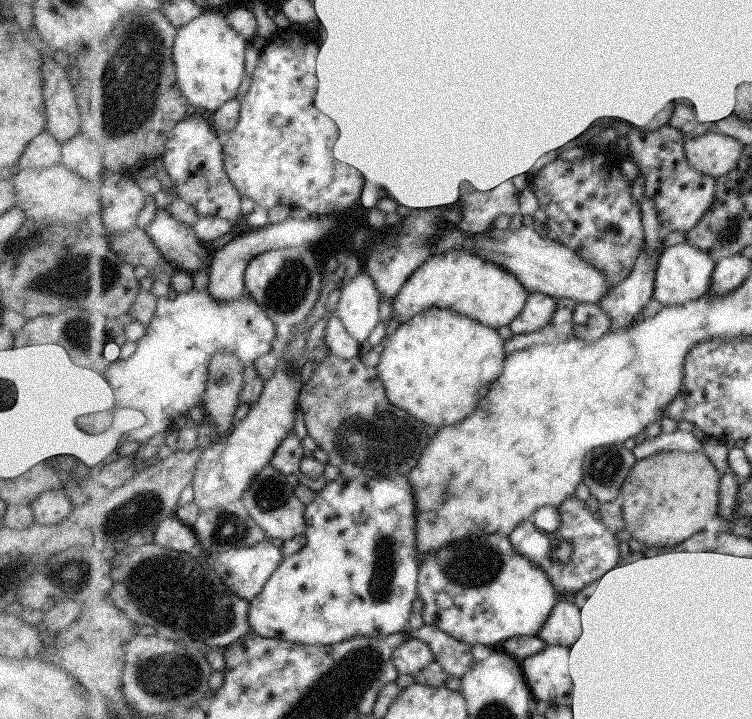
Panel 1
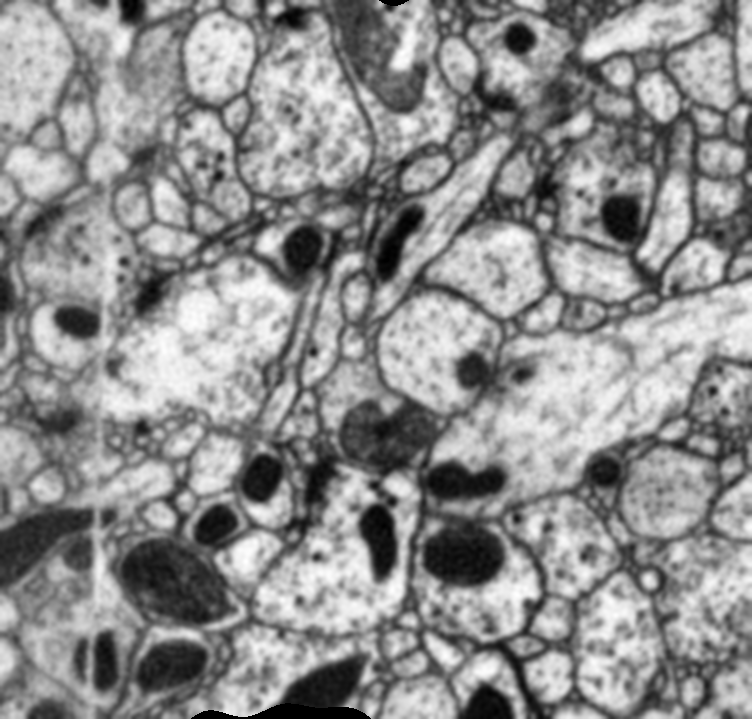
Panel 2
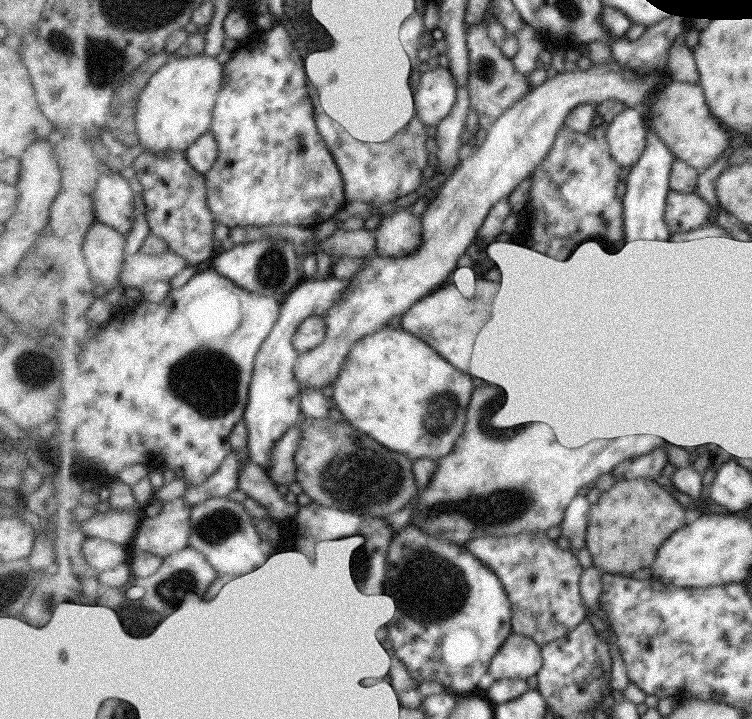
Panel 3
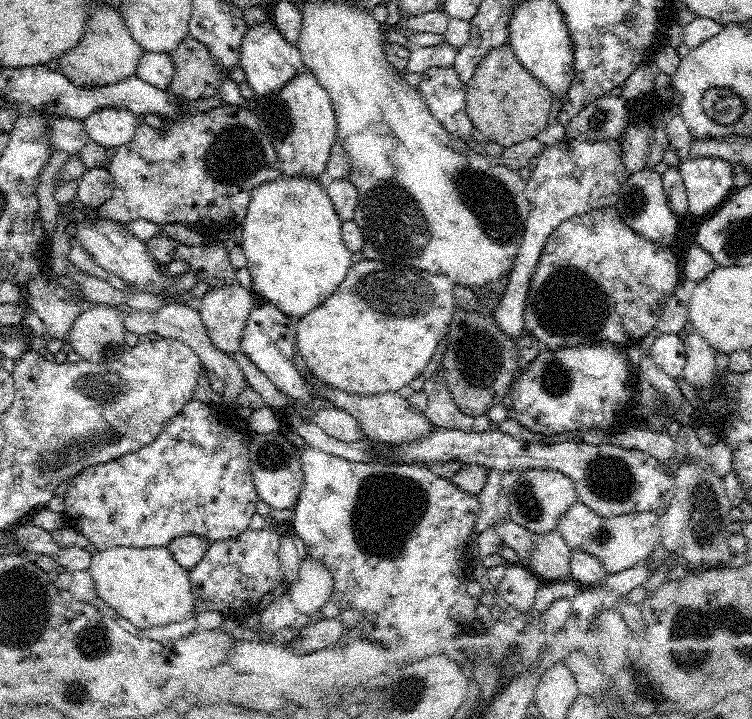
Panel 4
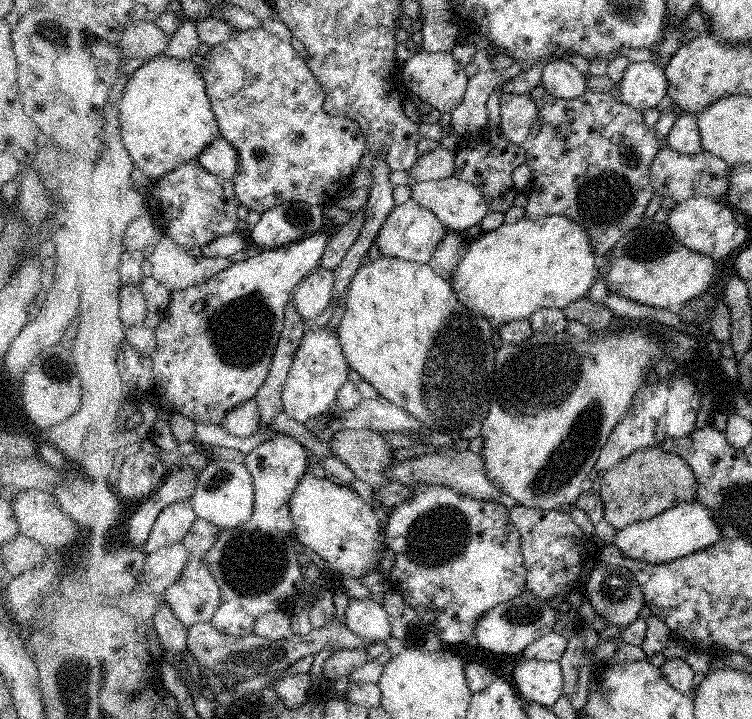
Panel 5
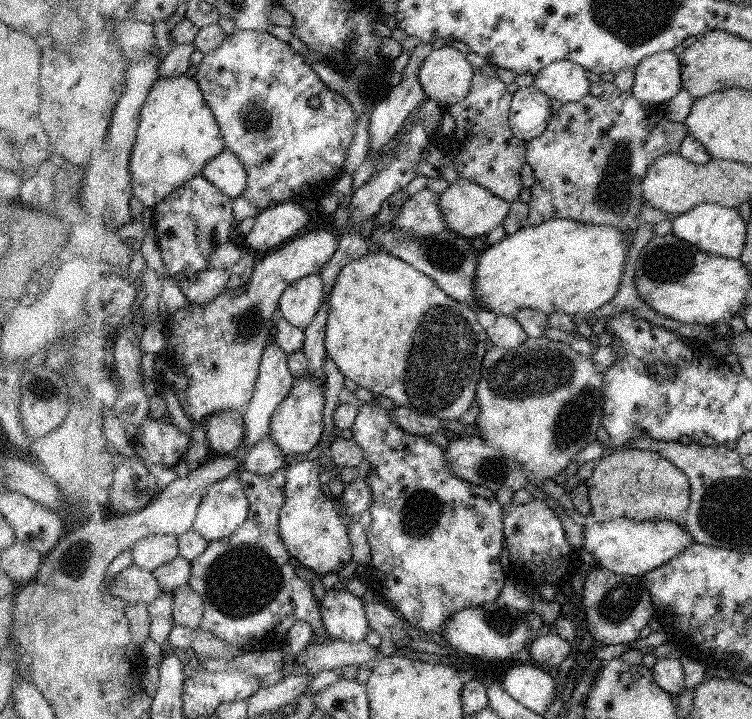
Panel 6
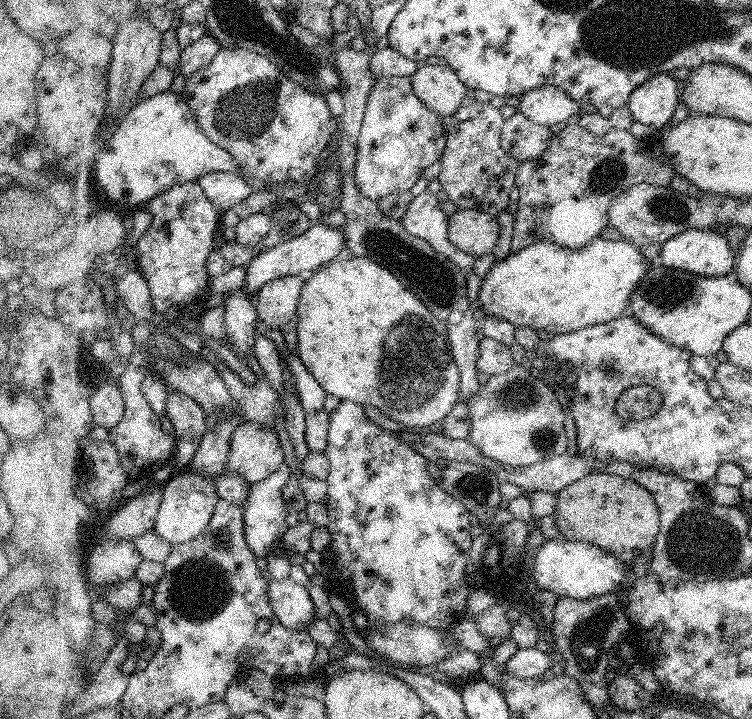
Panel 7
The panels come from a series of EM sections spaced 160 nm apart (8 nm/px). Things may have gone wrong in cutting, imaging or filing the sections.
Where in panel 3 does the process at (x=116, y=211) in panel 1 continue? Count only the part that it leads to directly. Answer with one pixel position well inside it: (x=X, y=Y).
(x=104, y=248)

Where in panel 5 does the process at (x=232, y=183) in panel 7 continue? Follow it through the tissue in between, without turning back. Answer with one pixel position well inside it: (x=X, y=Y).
(x=221, y=159)

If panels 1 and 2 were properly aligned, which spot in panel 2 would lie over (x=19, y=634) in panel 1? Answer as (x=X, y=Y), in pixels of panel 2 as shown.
(x=16, y=610)

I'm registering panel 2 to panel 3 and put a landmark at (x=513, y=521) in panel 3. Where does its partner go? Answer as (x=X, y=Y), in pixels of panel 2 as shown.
(x=535, y=480)

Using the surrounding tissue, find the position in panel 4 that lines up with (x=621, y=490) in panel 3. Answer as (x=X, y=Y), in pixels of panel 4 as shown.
(x=473, y=107)

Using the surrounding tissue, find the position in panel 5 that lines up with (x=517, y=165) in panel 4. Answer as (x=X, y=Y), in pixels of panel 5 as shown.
(x=588, y=497)

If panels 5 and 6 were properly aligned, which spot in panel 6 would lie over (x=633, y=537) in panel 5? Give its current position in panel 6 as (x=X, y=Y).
(x=630, y=540)

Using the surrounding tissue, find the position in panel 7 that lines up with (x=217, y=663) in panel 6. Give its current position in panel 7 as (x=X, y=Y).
(x=179, y=666)

